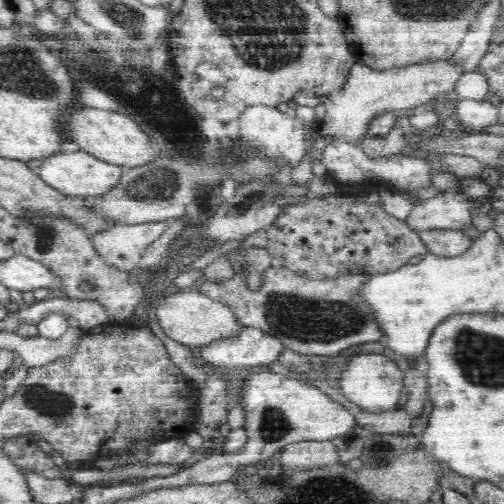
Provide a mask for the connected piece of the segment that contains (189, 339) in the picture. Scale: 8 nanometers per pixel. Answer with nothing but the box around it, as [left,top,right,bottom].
[156,287,245,352]

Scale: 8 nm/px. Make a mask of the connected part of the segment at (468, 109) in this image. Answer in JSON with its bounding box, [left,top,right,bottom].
[454,100,499,133]

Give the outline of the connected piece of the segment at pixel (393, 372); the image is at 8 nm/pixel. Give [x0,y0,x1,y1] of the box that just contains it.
[339,354,404,413]

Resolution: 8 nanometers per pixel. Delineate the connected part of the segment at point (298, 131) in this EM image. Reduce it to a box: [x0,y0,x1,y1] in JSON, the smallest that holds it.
[239,105,318,165]

